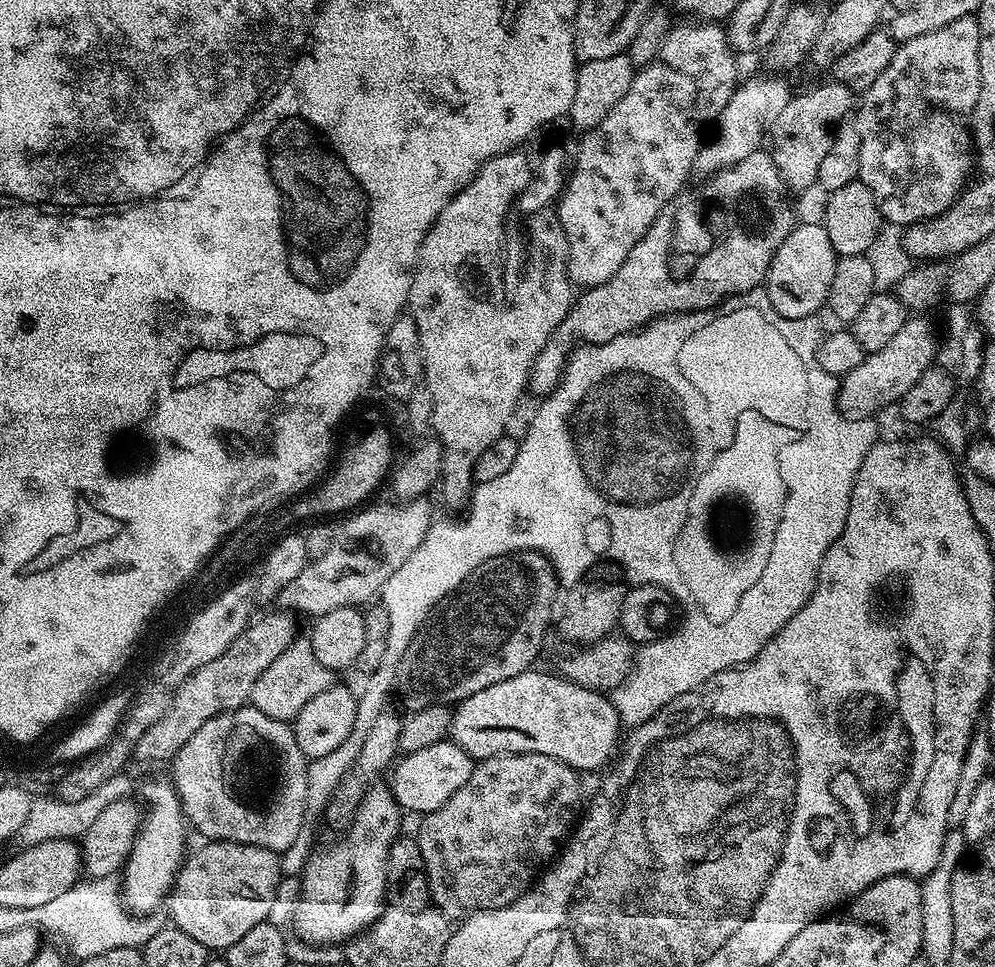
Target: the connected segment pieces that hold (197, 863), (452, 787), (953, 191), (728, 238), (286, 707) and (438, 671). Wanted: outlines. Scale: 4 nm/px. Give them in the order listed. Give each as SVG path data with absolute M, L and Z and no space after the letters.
M213 840L204 842L197 852L189 851L180 866L180 872L172 883L172 890L168 894L166 909L172 915L171 923L178 930L190 934L197 942L202 942L209 950L226 950L248 933L254 926L273 914L272 907L276 904L276 891L280 888L280 860L275 852L266 850L262 846L246 846L242 842L226 842Z
M451 738L435 742L434 745L422 748L422 750L407 752L395 761L391 769L392 797L396 799L397 804L405 813L433 812L446 806L446 802L450 802L450 798L454 798L454 794L458 794L458 790L466 786L473 767L472 756L466 754L466 750L462 750L462 746L458 746Z
M975 15L963 16L939 30L930 30L930 34L903 41L890 58L890 66L859 97L854 112L860 135L858 179L874 194L874 202L887 223L889 220L907 226L934 218L956 203L956 197L964 191L974 153L971 126L979 78L978 22Z
M764 150L750 154L750 158L742 158L742 162L738 162L729 168L723 168L722 171L716 172L713 176L709 176L703 182L700 182L697 188L691 188L681 191L679 196L675 196L661 210L658 218L654 218L650 230L646 230L646 234L636 243L634 250L630 250L630 254L626 254L626 262L622 262L622 266L618 266L618 270L610 279L593 288L583 289L575 297L572 308L566 314L566 318L556 327L555 334L546 342L546 346L538 354L538 358L532 364L532 369L528 372L527 391L531 395L533 392L536 398L543 398L549 396L558 387L560 379L564 377L564 365L568 363L570 353L573 351L574 346L579 345L581 342L585 344L605 344L614 338L624 336L627 332L635 332L637 328L643 328L644 325L651 324L652 321L660 319L661 316L674 316L682 312L700 312L703 308L714 308L716 305L724 303L729 296L737 296L743 292L749 292L761 287L767 281L770 262L774 258L778 246L782 246L782 242L786 242L786 238L798 223L796 212L792 209L791 202L788 201L790 189L784 183L784 173L773 162L771 155Z
M298 638L272 665L262 670L258 682L254 682L250 704L262 710L262 714L270 714L270 718L291 722L295 720L298 710L310 702L310 698L322 694L322 690L326 690L332 683L334 673L324 668L318 658L314 658L314 650L306 638Z
M538 551L509 552L507 556L495 556L482 562L474 574L464 579L460 588L455 588L441 604L436 605L432 615L414 634L410 646L406 646L406 654L402 654L396 675L394 692L398 700L400 696L409 713L432 704L455 706L470 698L470 694L494 686L494 682L506 682L506 678L529 671L544 644L548 623L554 620L554 609L558 604L556 588L556 571Z

